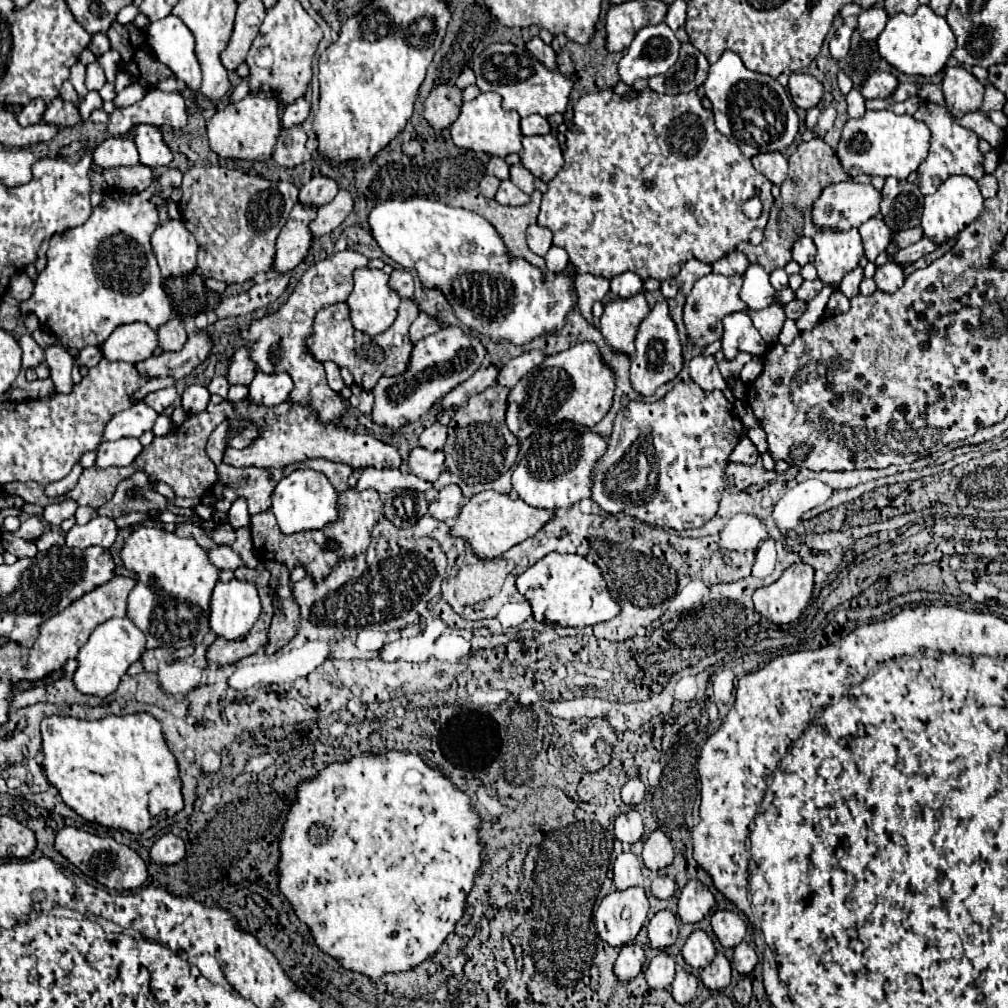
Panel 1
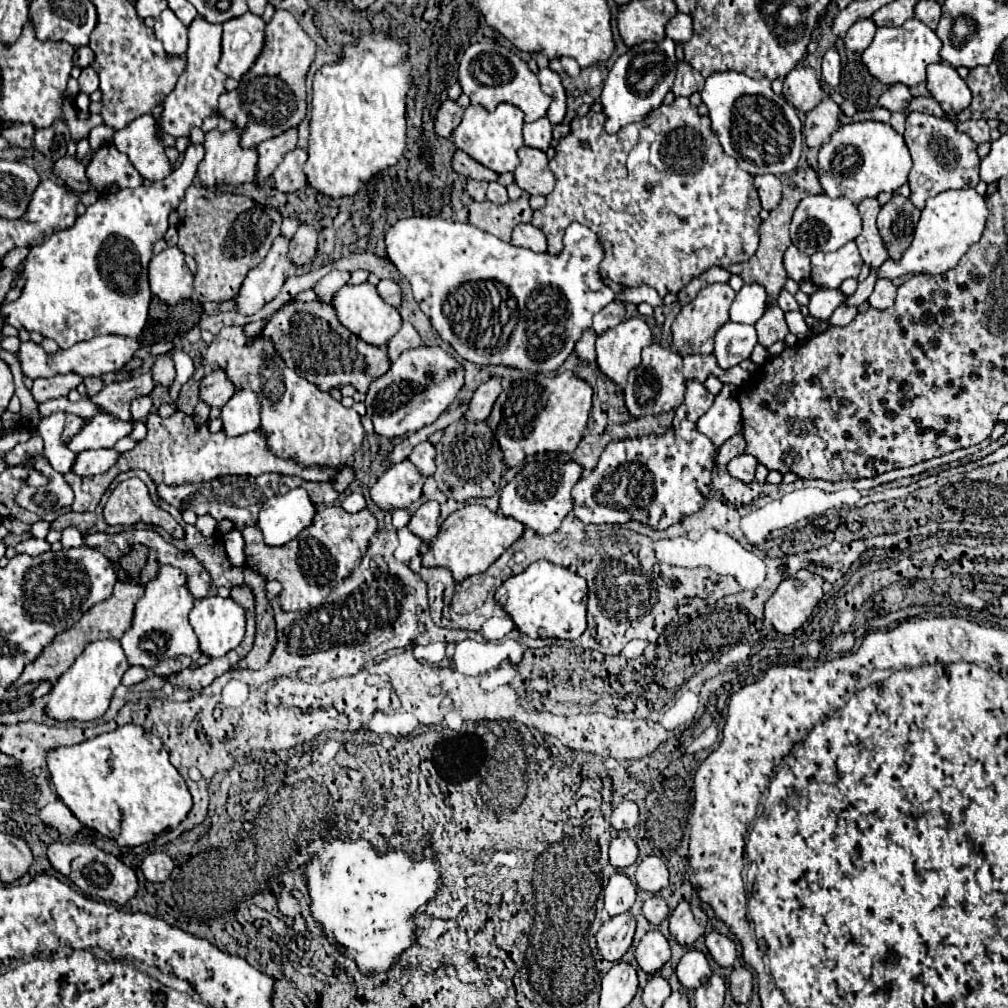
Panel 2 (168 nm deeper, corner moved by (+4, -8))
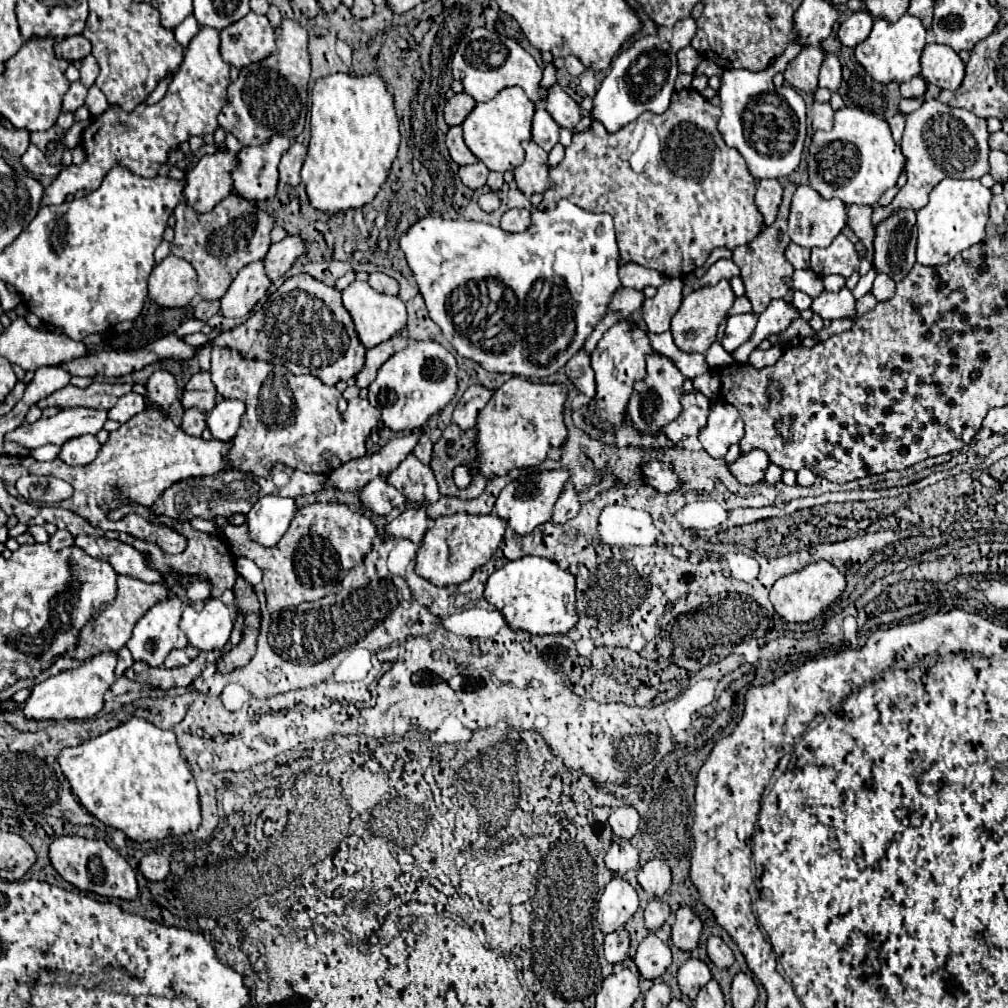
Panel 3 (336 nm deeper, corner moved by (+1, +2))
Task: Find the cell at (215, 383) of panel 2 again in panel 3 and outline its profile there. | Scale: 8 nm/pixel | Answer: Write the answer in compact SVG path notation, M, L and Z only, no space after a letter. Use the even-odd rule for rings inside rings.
M201 371L197 375L193 375L189 379L189 383L183 389L183 407L189 409L193 405L197 405L199 409L211 411L215 407L215 397L217 397L217 389L211 381L211 373L209 371Z

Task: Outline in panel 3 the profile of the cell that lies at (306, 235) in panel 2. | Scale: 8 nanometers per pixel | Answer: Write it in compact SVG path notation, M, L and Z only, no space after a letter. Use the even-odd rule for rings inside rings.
M287 235L283 241L273 243L265 255L265 269L271 281L277 281L285 271L291 269L295 259L299 259L307 249L307 241L299 235Z

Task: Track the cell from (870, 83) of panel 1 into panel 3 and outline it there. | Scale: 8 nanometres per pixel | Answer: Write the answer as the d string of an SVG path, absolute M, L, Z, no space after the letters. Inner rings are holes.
M913 77L911 81L905 81L899 87L901 87L901 97L911 97L911 99L921 97L925 93L925 89L927 89L927 85L925 85L925 81L921 77Z

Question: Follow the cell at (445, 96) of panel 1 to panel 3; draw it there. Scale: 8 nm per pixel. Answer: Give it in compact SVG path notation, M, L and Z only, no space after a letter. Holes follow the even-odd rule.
M467 93L453 95L445 103L445 121L447 121L447 125L451 125L451 127L461 125L465 121L465 117L469 115L469 111L473 109L473 105L475 105L475 101Z

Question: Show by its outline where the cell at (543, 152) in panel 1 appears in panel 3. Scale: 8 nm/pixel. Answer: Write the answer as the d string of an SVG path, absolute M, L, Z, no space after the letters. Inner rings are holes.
M525 141L525 161L515 167L515 181L517 187L531 197L533 193L543 193L551 189L555 183L549 177L549 163L547 163L547 151L541 149L535 141Z

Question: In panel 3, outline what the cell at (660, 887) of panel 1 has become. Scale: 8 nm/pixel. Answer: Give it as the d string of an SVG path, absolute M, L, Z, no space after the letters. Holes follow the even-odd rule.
M653 899L649 901L649 905L645 907L645 925L649 931L655 931L659 929L671 915L671 909L665 901L661 899Z

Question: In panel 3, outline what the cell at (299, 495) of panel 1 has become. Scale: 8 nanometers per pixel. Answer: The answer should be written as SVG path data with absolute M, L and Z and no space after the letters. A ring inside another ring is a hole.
M265 495L247 513L249 535L257 543L271 547L285 535L295 513L297 513L295 499L279 497L279 495Z

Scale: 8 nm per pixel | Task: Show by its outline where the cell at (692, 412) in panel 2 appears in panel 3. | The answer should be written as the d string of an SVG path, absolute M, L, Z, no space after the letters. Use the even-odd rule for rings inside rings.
M691 389L689 393L683 393L681 405L683 405L683 411L679 421L677 423L671 421L661 429L671 441L683 441L689 435L697 435L699 429L707 423L709 399L701 391Z

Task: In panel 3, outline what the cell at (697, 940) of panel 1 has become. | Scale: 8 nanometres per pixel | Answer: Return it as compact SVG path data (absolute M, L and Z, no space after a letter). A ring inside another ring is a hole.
M691 957L687 959L681 967L679 967L679 975L677 975L677 981L679 981L679 989L683 995L687 995L689 999L695 999L695 995L699 993L699 989L711 979L711 971L707 967L705 961L697 959L697 957Z

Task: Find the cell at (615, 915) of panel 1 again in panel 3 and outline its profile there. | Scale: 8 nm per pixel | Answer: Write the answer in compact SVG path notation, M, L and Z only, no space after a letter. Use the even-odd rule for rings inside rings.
M625 927L613 931L613 933L607 933L605 935L605 957L609 963L617 965L621 963L625 957L627 957L627 951L629 951L629 933Z

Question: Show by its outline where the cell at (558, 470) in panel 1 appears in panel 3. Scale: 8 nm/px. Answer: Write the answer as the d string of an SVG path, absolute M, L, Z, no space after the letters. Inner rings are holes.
M553 469L553 471L541 471L541 473L535 473L535 471L523 473L521 477L517 477L515 481L511 481L503 487L503 491L499 493L497 503L495 503L495 513L499 517L505 517L509 527L515 529L515 533L527 535L535 527L539 527L539 525L543 525L551 519L555 501L559 499L567 479L569 479L567 469Z

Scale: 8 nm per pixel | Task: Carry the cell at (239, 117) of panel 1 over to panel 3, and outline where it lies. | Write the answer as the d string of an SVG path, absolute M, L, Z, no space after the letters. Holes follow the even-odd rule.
M221 145L213 155L205 155L199 163L187 171L185 199L199 213L211 211L233 191L231 173L239 167L237 153Z

